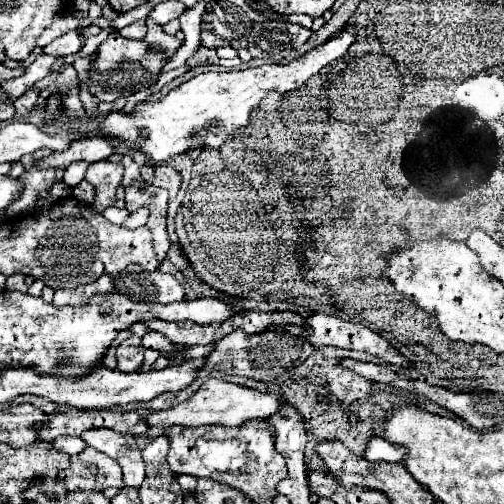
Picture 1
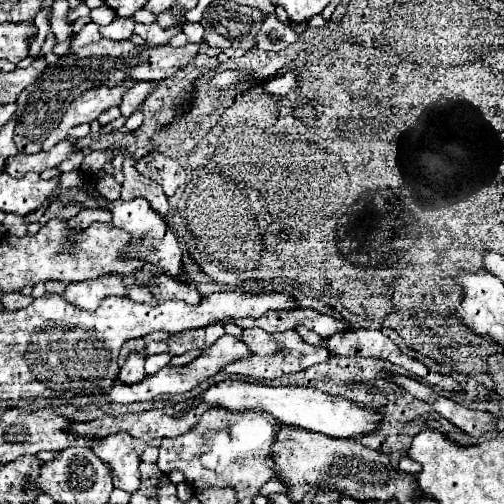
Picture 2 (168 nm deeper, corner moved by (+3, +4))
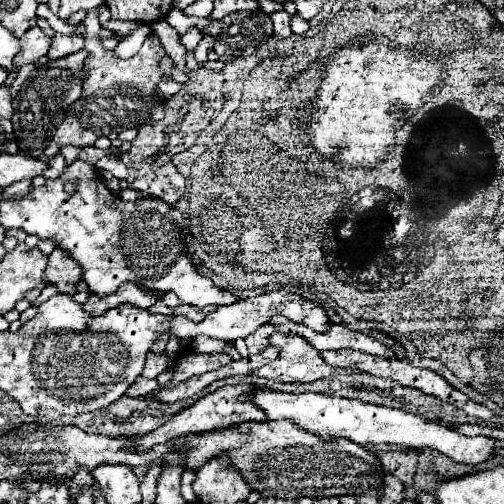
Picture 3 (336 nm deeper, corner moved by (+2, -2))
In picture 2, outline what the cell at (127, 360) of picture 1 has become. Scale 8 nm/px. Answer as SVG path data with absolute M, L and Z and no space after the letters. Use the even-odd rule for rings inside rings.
M130 352L124 366L120 368L118 380L122 380L124 384L136 384L146 376L144 372L144 356L138 352Z

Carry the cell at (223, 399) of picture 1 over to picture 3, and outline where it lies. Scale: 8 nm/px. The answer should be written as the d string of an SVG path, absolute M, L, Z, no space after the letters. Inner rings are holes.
M261 390L261 392L255 392L245 398L249 398L259 408L263 408L269 420L281 420L281 418L293 420L295 424L321 436L323 440L347 438L361 446L399 444L399 446L415 448L415 450L431 448L431 450L437 450L443 456L451 458L457 464L481 464L481 462L493 458L495 448L497 448L497 444L491 438L485 438L485 436L469 438L469 436L463 436L461 432L457 432L455 426L431 422L431 420L425 420L425 418L405 412L405 410L365 404L359 400L339 398L333 394L285 394L285 392L275 392L275 390Z

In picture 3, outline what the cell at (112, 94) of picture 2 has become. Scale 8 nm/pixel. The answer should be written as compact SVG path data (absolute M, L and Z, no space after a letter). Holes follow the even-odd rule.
M155 34L147 36L139 52L125 60L115 54L115 50L103 48L99 38L85 38L85 50L89 52L85 60L85 80L83 80L83 94L71 106L65 122L57 126L53 140L45 148L45 156L53 158L63 146L73 144L79 148L93 146L97 138L109 136L111 132L121 132L129 128L139 128L147 122L157 122L165 116L165 100L157 92L157 84L161 78L171 78L175 62L167 56L161 48L159 38Z

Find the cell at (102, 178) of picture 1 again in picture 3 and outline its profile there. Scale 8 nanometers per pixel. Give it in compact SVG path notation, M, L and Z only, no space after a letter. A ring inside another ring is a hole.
M55 248L49 256L47 268L45 268L45 282L55 286L61 294L75 294L77 284L81 282L81 266L61 248Z

